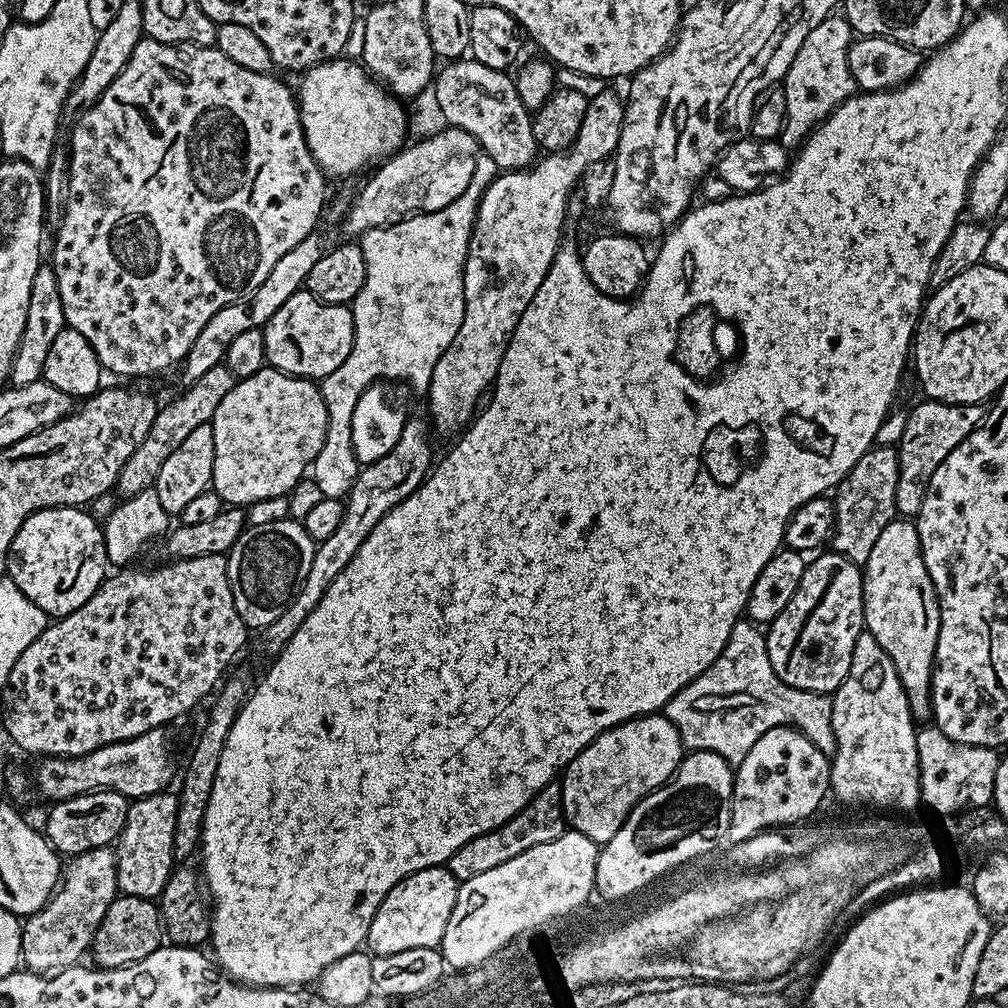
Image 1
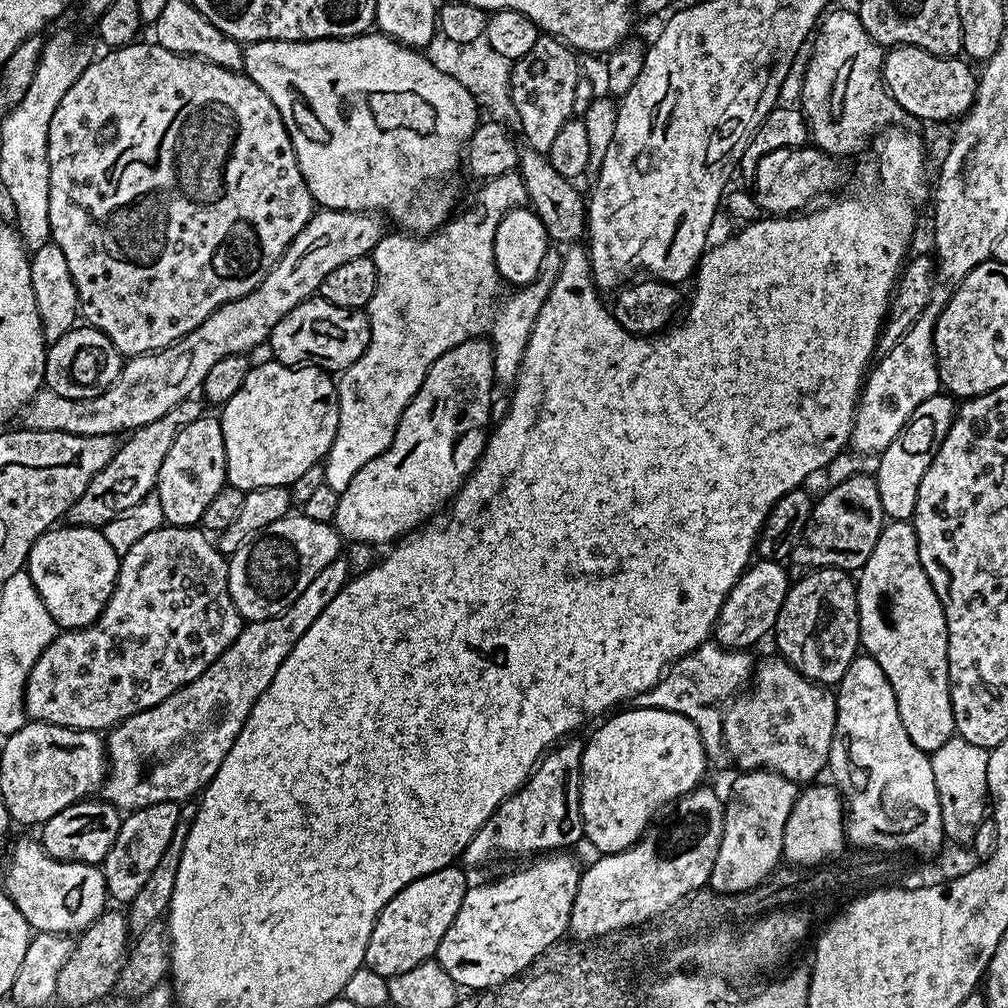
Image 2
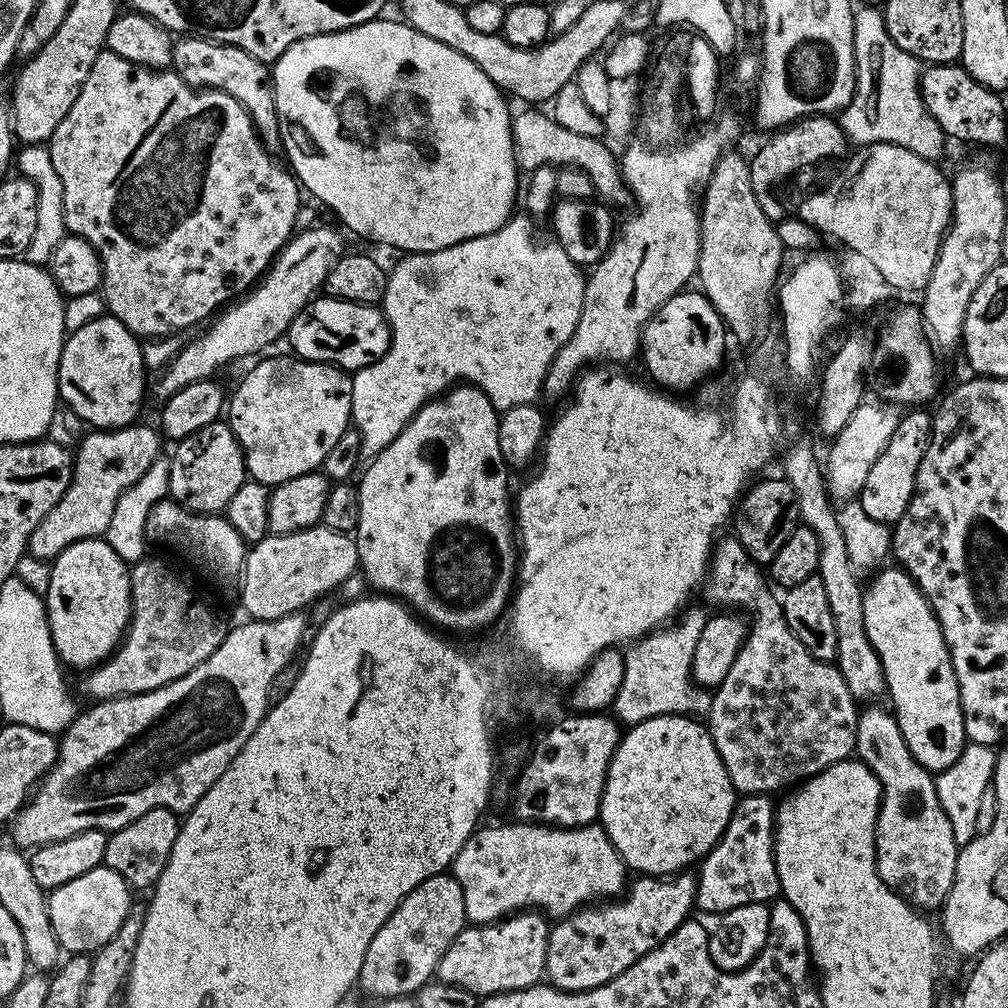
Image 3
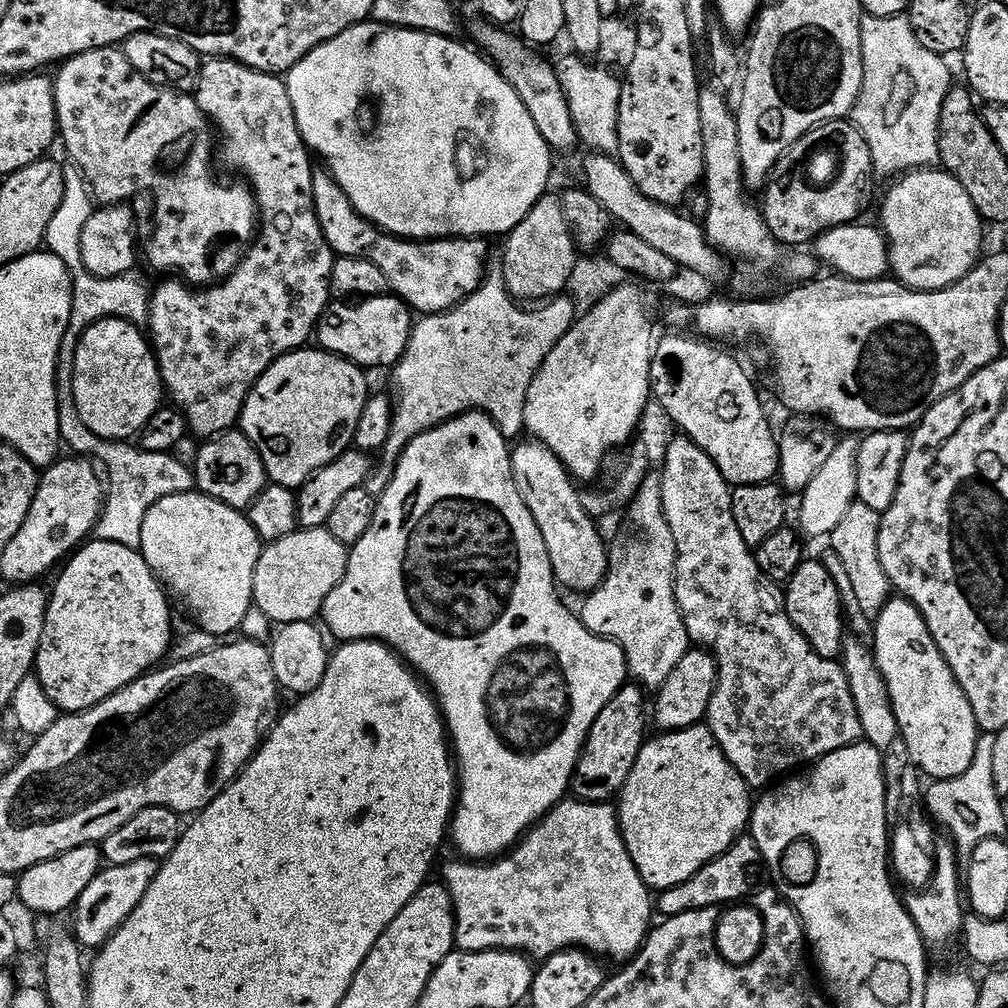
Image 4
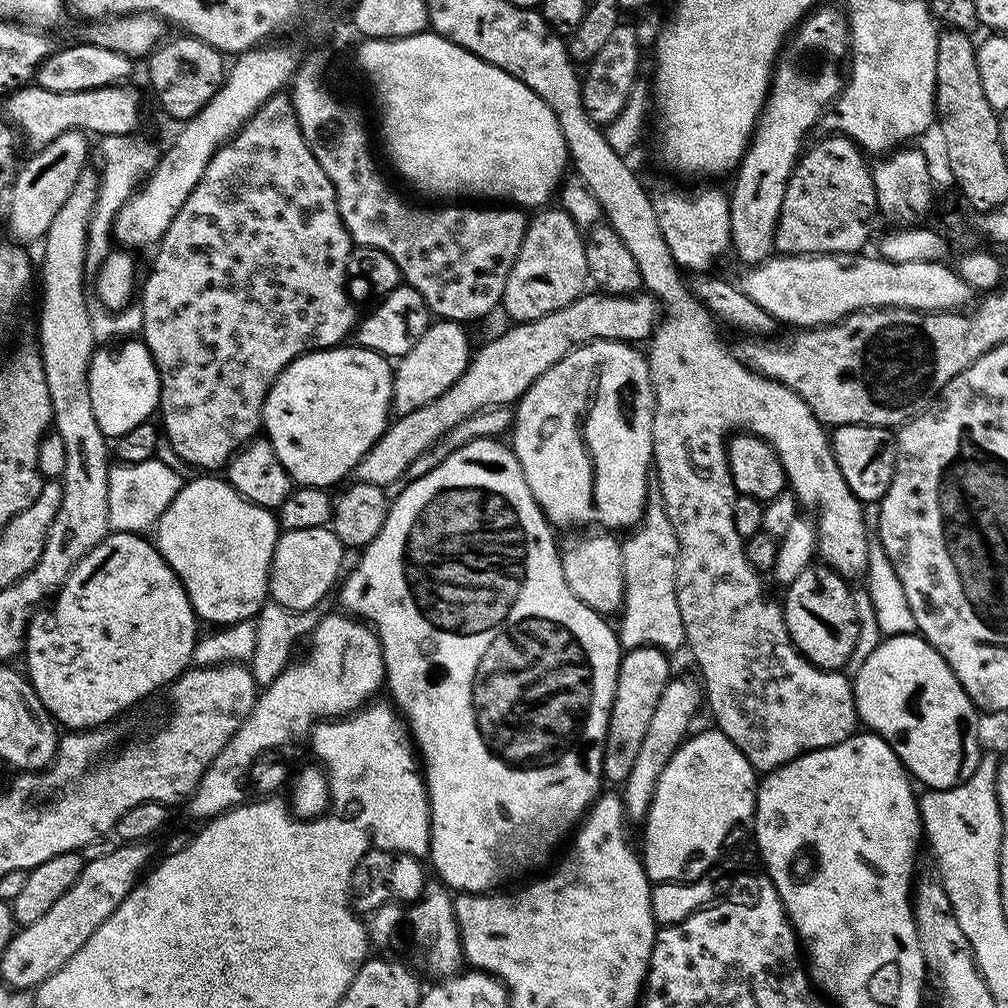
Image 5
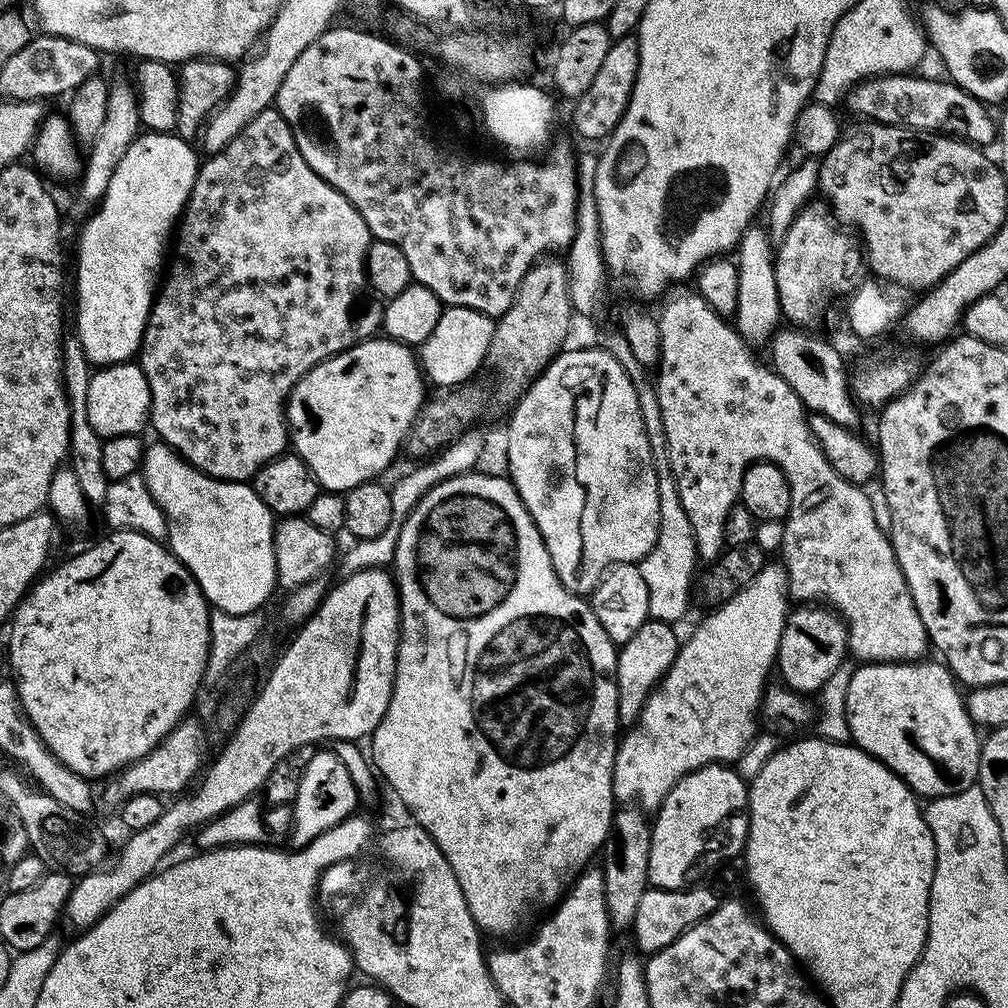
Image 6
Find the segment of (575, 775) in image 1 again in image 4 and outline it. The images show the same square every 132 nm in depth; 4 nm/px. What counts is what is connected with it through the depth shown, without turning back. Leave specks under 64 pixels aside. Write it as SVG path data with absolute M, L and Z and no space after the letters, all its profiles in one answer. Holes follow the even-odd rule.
M701 722L699 724L691 724L688 728L664 730L656 735L660 736L649 735L645 739L644 745L638 750L638 758L634 762L634 766L630 766L630 774L626 778L626 782L620 787L618 793L618 801L620 800L620 804L618 803L618 815L620 817L620 833L626 842L626 850L634 862L642 882L647 884L649 889L663 890L674 886L678 882L686 882L686 878L693 876L703 864L710 862L716 856L721 856L741 833L749 827L754 800L750 795L747 782L740 777L738 770L734 770L734 766L726 758L726 754L722 754L722 750L718 746L714 734L708 729L707 723Z

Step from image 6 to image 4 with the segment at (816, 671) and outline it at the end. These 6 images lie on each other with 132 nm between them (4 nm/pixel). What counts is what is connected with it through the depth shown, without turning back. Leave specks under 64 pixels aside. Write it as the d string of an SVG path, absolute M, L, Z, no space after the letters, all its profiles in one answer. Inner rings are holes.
M816 558L801 560L798 570L794 570L792 577L787 580L783 594L784 609L790 622L803 634L806 642L810 642L812 649L825 658L839 657L846 635L846 619L838 586L824 565Z

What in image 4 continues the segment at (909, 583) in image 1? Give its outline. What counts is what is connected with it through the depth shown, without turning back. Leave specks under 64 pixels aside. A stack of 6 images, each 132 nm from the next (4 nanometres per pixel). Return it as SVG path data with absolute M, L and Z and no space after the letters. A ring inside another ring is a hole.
M893 595L874 617L870 647L886 682L900 736L908 747L908 758L932 780L962 774L974 758L978 735L974 710L970 710L962 686L958 686L934 638L930 638L920 611L903 596Z

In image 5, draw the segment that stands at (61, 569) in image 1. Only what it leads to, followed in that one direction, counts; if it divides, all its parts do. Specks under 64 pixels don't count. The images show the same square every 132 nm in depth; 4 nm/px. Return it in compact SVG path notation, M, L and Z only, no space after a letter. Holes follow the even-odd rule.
M112 532L98 546L94 546L94 550L90 550L90 554L86 554L86 558L82 558L82 562L78 562L78 566L68 575L68 581L60 587L51 603L43 610L37 611L31 622L28 623L28 635L24 638L22 653L23 659L28 659L26 677L32 684L33 690L37 692L42 706L57 725L65 724L65 729L68 730L87 730L98 728L101 724L111 724L117 716L127 713L137 704L147 701L153 694L167 688L173 680L177 680L182 673L188 671L192 664L192 651L198 641L196 624L198 625L198 617L182 582L176 577L172 567L162 558L155 543L135 532Z

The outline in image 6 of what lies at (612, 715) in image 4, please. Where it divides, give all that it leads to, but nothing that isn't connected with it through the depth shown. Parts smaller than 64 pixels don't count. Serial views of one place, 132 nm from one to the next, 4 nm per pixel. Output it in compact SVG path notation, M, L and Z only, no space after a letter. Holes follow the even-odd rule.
M648 619L630 638L630 642L619 645L616 653L616 689L618 690L618 718L621 725L631 726L635 724L640 712L644 709L644 703L647 702L649 694L654 691L660 679L670 670L676 655L680 653L681 637L676 637L677 629L671 624L661 620Z

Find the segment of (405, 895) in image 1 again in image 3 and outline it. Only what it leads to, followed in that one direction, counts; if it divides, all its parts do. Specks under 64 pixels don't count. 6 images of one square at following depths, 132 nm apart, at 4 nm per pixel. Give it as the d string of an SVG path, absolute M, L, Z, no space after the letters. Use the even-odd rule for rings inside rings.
M451 874L426 878L426 882L406 894L394 914L382 922L382 930L370 938L366 958L362 958L358 988L380 1000L411 997L437 975L440 959L465 926L466 901L462 899L459 882Z

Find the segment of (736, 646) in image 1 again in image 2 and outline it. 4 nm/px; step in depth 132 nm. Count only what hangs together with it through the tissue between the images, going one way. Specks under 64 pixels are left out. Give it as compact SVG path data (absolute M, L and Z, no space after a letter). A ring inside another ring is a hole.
M715 642L700 644L693 652L681 656L671 665L655 686L638 694L634 701L635 707L670 710L682 714L682 718L690 718L702 738L709 765L725 763L723 711L729 701L749 683L754 671L752 655L751 651L724 648Z

